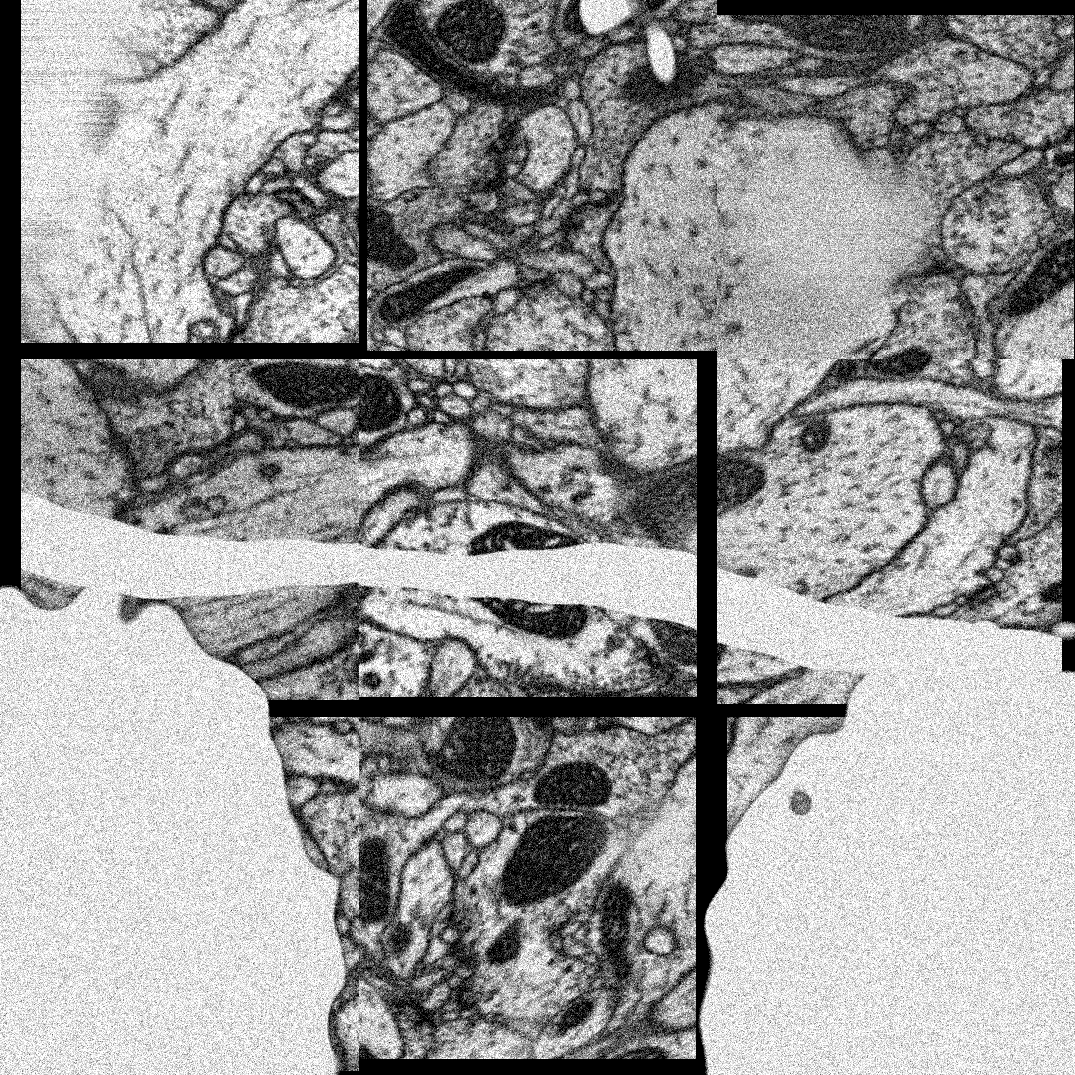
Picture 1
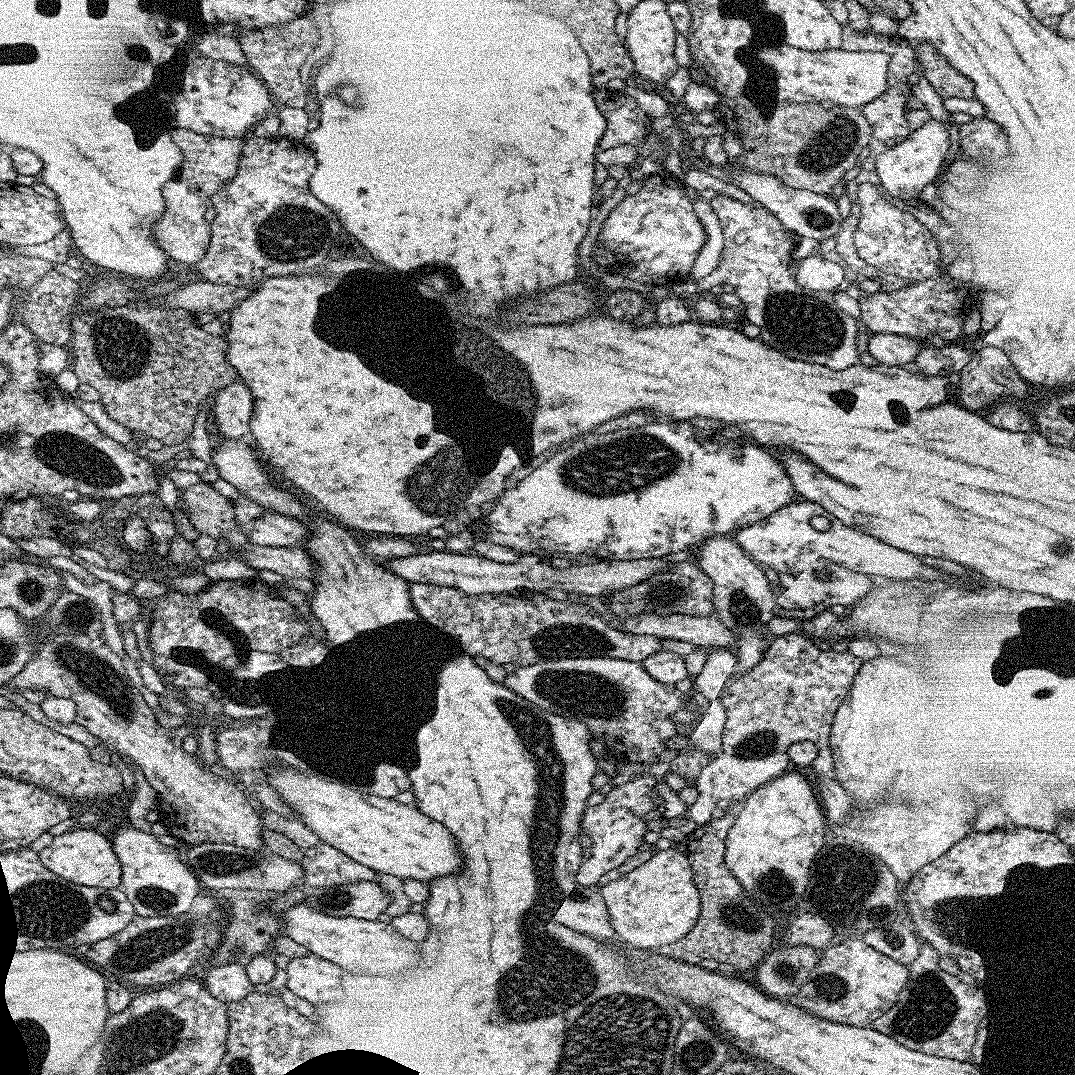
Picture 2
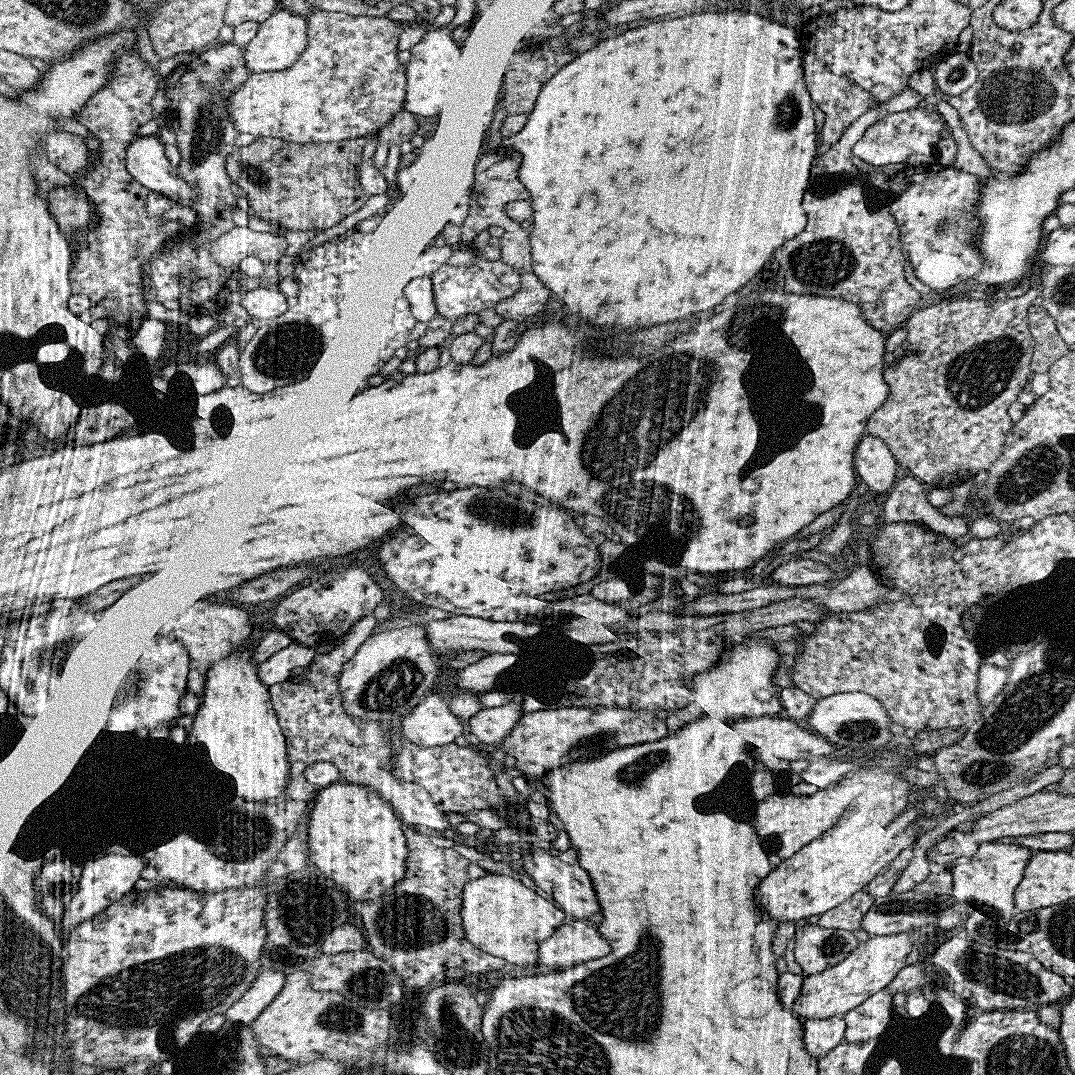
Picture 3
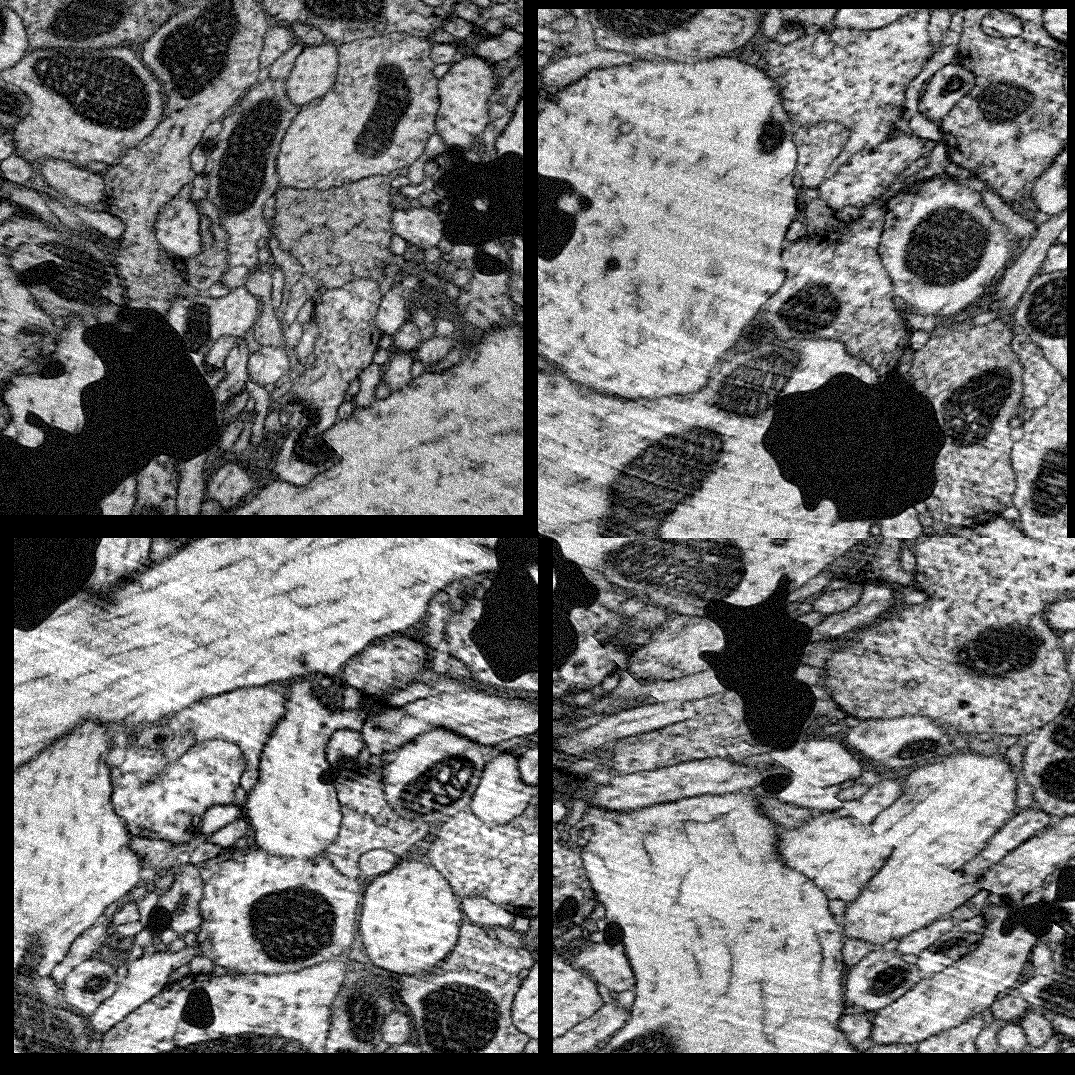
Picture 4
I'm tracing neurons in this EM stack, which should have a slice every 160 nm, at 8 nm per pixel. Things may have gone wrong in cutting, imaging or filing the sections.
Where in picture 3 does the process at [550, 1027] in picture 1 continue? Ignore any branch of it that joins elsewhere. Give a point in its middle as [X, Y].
[581, 941]

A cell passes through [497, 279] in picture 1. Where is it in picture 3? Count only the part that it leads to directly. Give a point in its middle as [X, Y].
[244, 242]

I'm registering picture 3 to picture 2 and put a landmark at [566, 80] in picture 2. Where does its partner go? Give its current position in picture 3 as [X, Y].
[560, 126]

